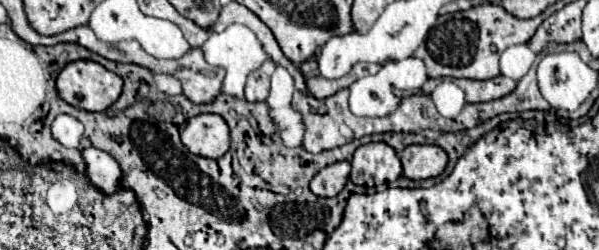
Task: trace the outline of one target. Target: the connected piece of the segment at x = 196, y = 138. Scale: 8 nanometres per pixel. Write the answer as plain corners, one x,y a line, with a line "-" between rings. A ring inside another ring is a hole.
199,114
179,126
181,142
203,158
221,158
229,150
229,126
219,114

